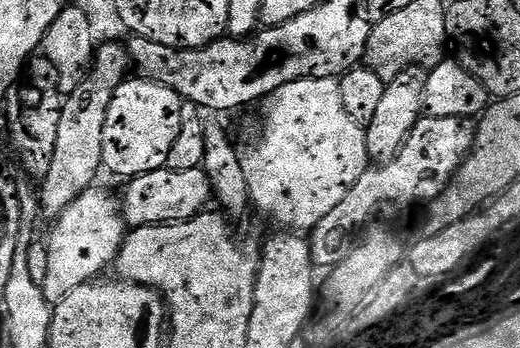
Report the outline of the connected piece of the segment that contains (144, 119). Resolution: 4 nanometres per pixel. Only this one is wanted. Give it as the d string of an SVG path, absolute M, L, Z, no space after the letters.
M140 77L126 78L115 89L107 110L103 128L102 168L113 175L132 177L164 167L167 153L171 153L171 145L175 145L175 137L179 137L182 102L181 95L175 93L175 89L167 89L167 85Z

